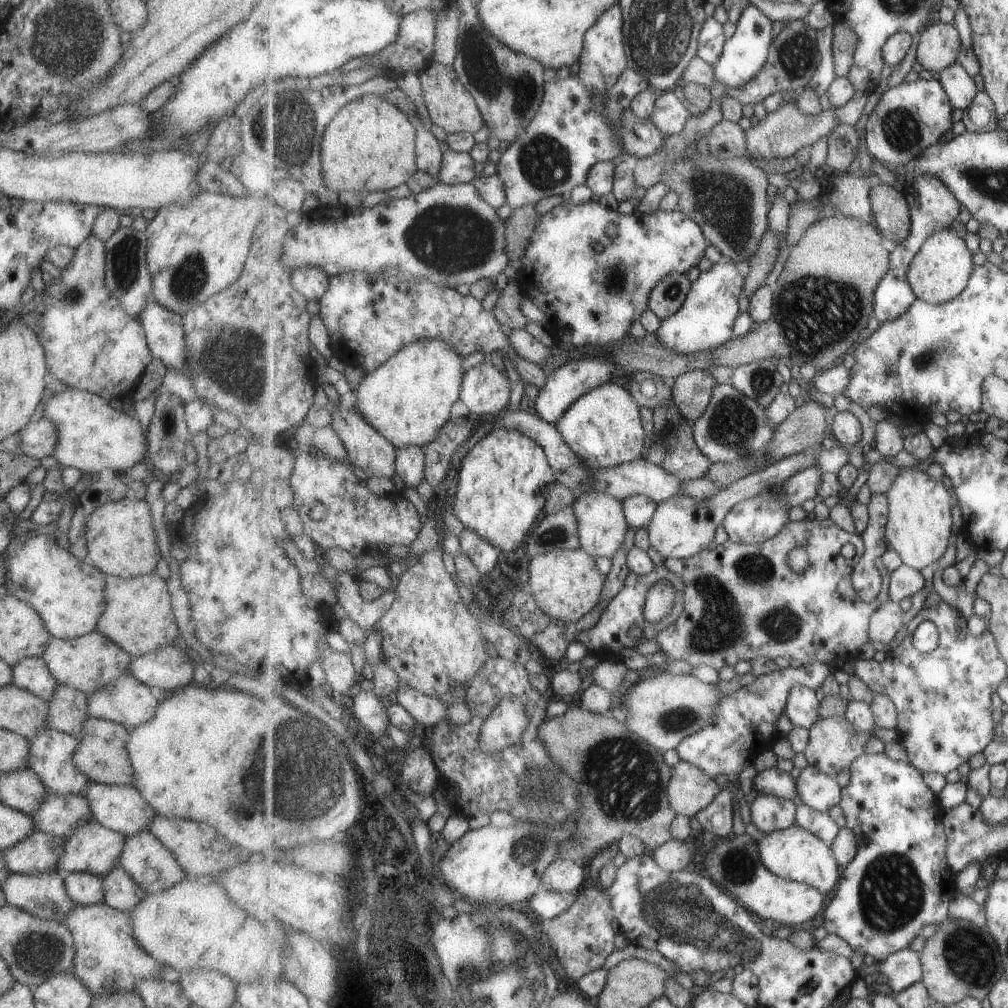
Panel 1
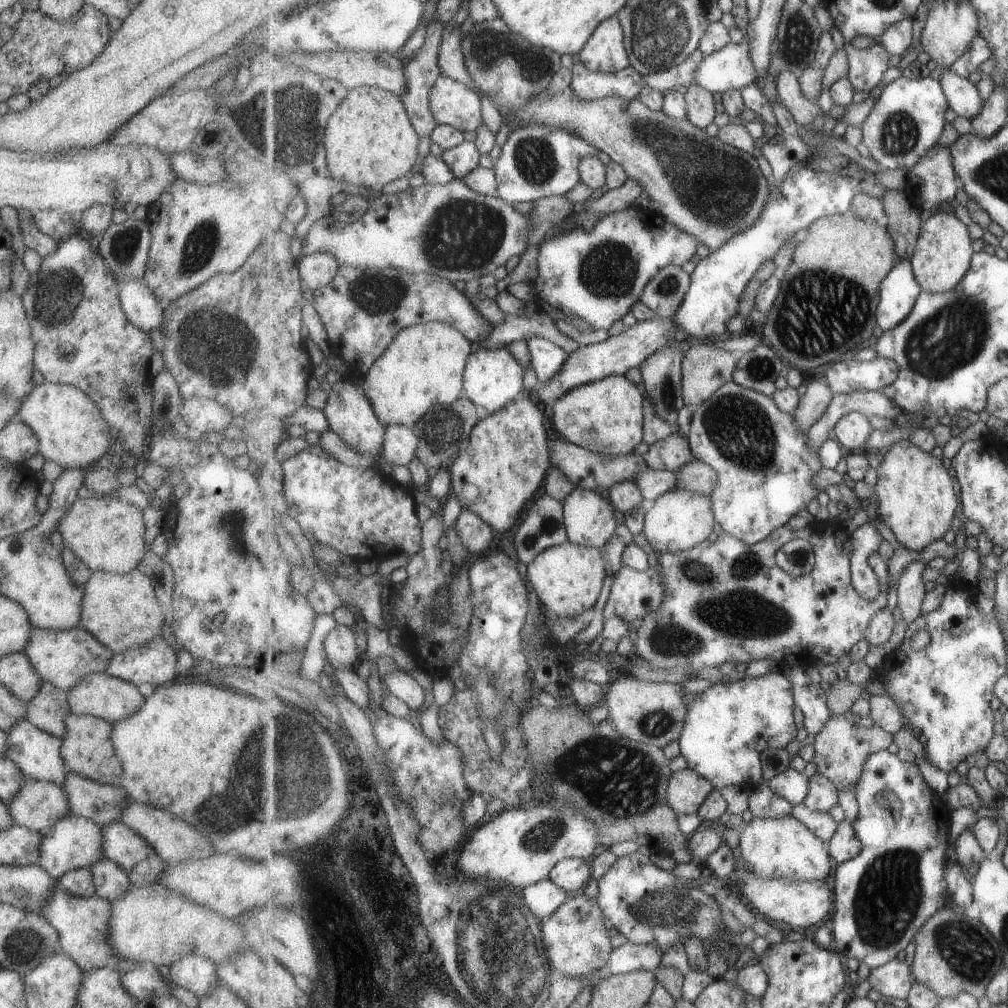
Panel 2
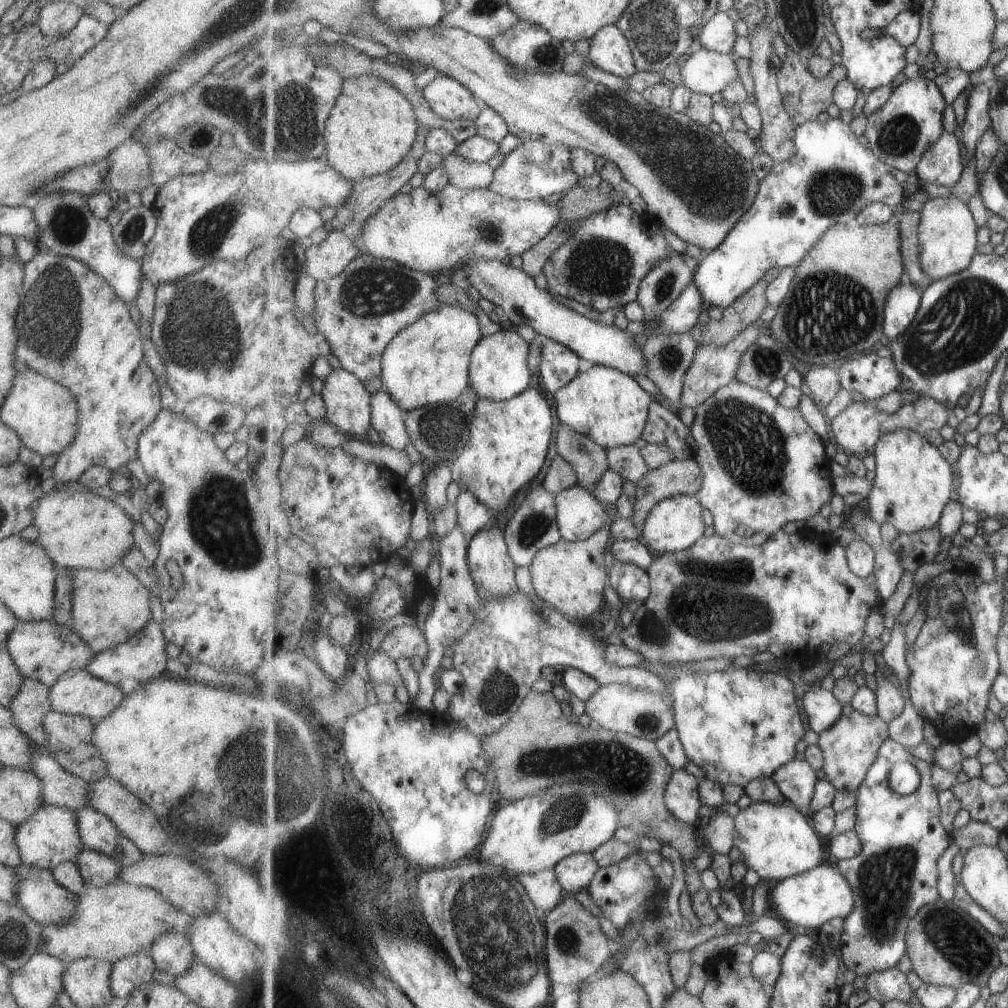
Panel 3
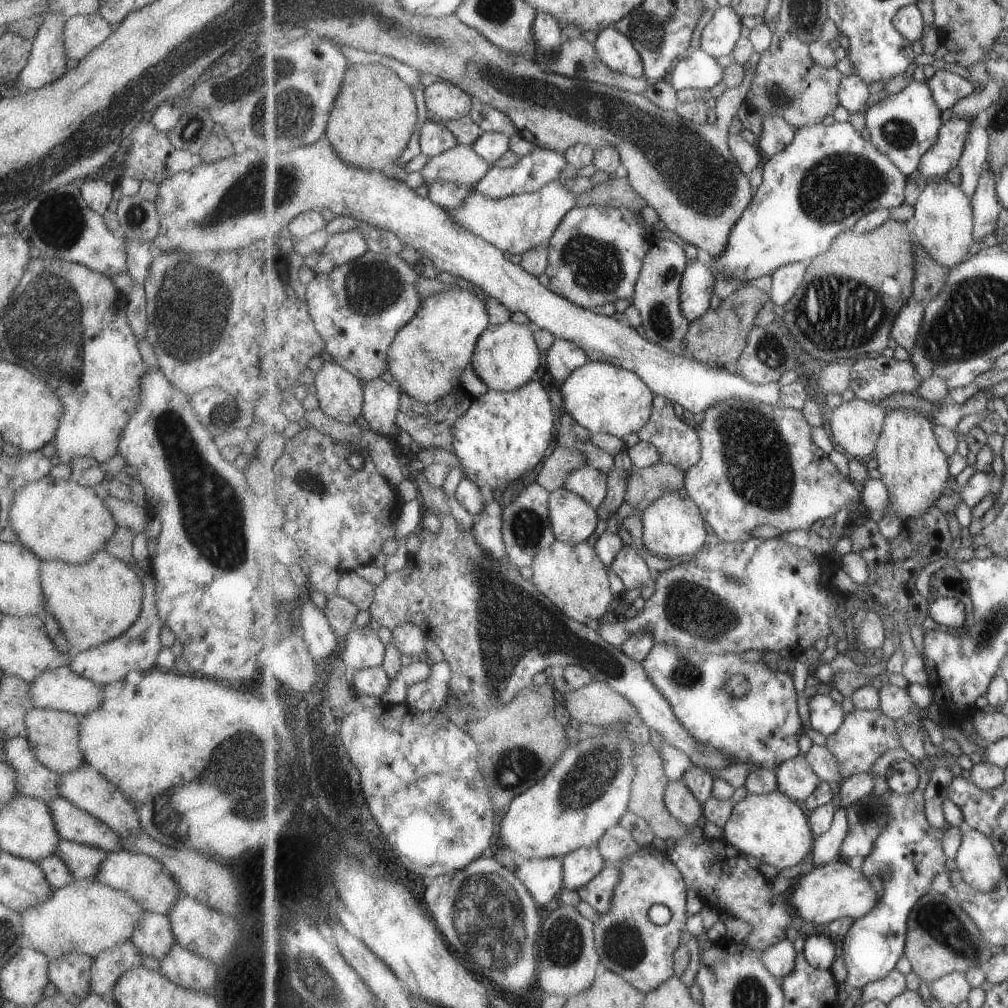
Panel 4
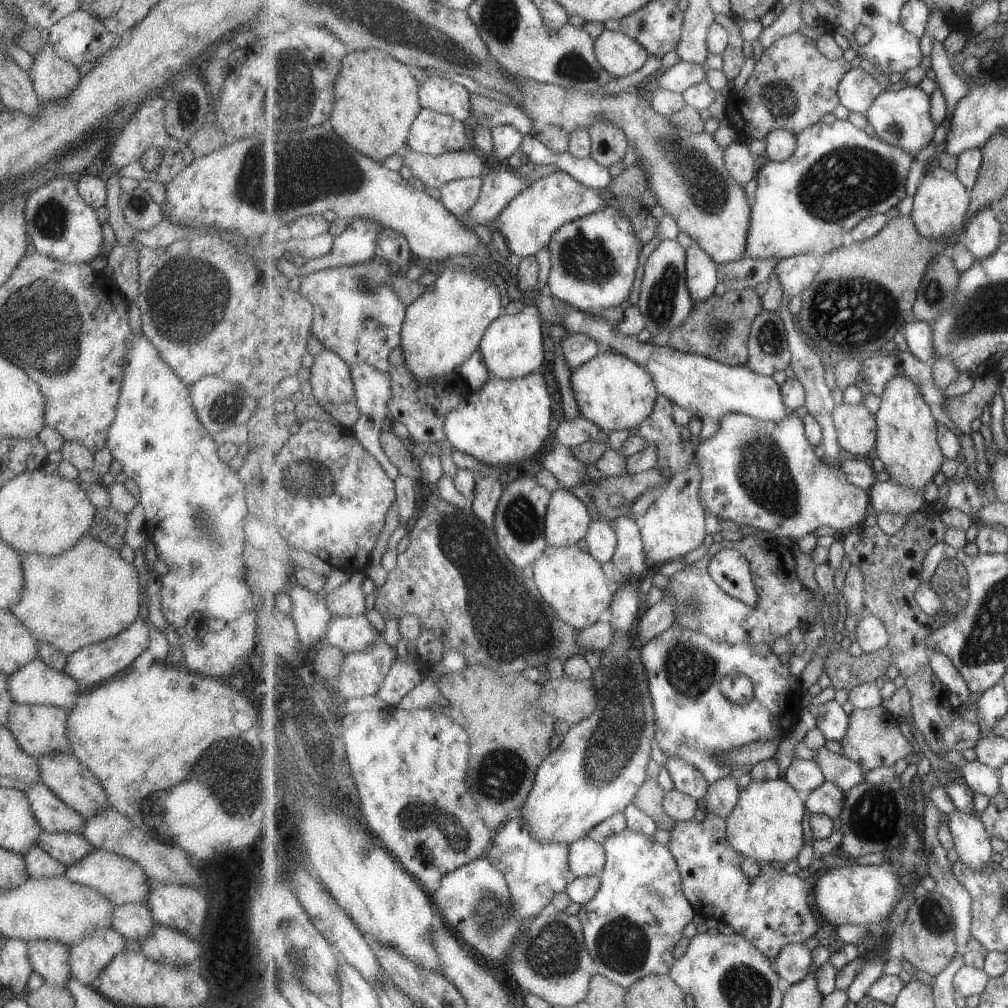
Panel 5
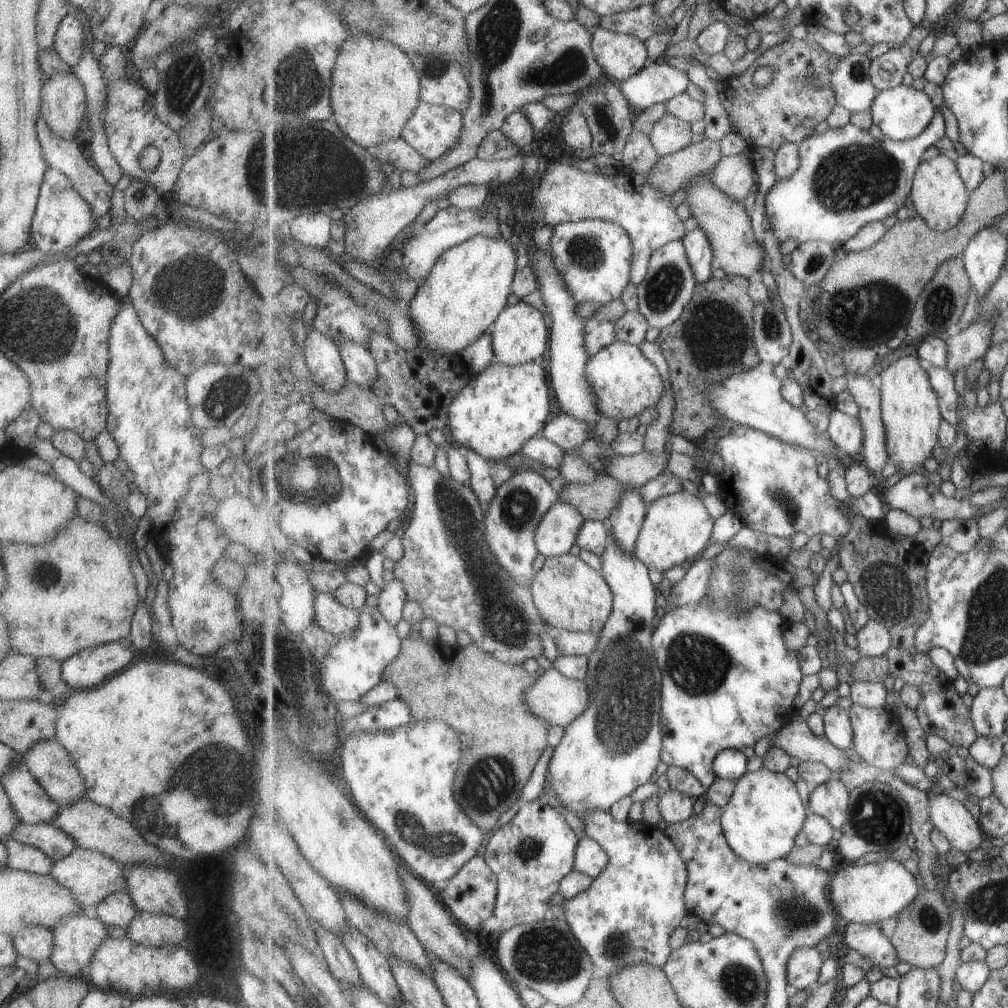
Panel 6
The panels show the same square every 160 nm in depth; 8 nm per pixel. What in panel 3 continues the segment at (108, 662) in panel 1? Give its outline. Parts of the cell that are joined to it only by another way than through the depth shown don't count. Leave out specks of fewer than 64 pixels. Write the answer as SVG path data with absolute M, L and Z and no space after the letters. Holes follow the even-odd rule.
M53 620L18 621L6 638L5 650L24 679L35 679L50 688L57 677L71 669L85 669L95 653L69 628Z

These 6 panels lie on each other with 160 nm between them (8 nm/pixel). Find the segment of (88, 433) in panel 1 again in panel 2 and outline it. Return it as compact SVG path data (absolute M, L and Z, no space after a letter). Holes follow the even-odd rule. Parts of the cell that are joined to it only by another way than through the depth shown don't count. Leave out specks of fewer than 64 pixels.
M43 381L35 385L18 407L16 418L22 420L38 440L38 452L45 461L56 462L63 469L86 469L101 458L113 444L110 426L100 410L78 388L63 383Z

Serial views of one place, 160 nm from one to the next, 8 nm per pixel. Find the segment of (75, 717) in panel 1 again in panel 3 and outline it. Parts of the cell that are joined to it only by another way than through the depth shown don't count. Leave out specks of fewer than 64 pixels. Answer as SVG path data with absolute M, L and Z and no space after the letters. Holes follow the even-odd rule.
M23 679L19 692L9 703L18 729L37 747L46 748L42 718L50 710L49 688L35 679Z

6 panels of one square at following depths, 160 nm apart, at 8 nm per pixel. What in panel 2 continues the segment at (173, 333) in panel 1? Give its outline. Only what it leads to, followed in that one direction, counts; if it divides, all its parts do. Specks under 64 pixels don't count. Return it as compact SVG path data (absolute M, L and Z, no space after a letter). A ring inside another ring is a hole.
M143 280L116 281L121 308L127 320L144 333L159 330L163 324L162 309Z

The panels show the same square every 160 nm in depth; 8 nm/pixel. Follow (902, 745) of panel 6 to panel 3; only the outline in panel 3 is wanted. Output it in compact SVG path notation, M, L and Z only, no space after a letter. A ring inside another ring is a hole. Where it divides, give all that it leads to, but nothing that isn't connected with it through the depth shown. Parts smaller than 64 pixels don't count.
M854 710L850 715L842 714L832 727L819 734L818 745L824 752L824 767L827 780L831 781L837 792L859 790L869 769L877 760L880 746L889 739L889 723L878 714L869 716Z

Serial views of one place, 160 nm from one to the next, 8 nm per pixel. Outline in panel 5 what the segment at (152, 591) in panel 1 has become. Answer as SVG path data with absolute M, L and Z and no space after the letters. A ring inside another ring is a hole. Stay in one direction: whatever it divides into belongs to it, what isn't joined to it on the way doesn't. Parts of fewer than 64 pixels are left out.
M85 533L65 552L54 557L37 553L22 553L24 585L20 598L9 610L26 626L37 642L48 642L63 654L117 636L125 630L140 611L141 590L138 574L131 563L119 556L118 550L107 547Z

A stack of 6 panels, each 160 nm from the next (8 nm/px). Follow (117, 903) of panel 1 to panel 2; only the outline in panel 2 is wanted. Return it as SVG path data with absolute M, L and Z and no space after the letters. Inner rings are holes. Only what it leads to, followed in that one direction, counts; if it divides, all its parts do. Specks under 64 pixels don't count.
M105 857L94 862L89 870L94 882L94 894L99 898L108 899L110 902L120 899L131 886L125 871Z

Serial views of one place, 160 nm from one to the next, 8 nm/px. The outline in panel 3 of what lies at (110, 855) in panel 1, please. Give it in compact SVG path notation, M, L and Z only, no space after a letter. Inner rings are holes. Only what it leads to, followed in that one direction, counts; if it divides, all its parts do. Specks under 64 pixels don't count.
M42 804L25 822L14 828L14 841L21 864L50 871L60 862L74 862L85 848L76 827L76 814L65 807Z

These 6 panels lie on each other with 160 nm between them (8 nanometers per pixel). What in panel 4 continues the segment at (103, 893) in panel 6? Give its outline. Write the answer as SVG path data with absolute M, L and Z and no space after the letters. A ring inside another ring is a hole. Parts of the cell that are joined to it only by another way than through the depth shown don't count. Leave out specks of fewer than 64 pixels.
M123 850L106 854L105 860L99 864L95 880L113 890L129 894L129 898L133 898L133 902L137 902L137 906L141 906L143 911L163 915L167 915L169 906L173 906L173 902L177 902L177 896L181 894L177 884L173 884L169 874L153 858Z

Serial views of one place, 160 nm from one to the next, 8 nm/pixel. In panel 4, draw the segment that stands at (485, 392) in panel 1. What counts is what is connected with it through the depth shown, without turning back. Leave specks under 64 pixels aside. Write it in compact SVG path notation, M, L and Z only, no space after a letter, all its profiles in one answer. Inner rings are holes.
M512 319L489 326L481 336L476 347L472 366L489 389L513 391L521 389L527 382L536 378L537 368L541 366L541 350L535 340L535 328L530 324L518 324Z

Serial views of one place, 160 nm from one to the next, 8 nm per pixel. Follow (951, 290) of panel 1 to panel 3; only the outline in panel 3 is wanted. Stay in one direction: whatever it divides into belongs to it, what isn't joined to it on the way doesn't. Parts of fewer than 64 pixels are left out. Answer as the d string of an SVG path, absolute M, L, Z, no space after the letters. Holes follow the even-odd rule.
M956 195L948 198L928 199L923 204L922 220L918 233L920 238L921 262L924 271L935 281L960 273L969 268L977 254L977 222L969 206Z

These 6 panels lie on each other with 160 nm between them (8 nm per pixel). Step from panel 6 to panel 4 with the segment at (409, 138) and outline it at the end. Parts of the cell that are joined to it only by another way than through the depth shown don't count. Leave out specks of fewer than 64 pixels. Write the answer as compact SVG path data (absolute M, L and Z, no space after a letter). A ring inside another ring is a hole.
M429 115L421 126L419 141L422 153L427 158L437 157L460 144L457 136L445 126L444 122L432 115Z

